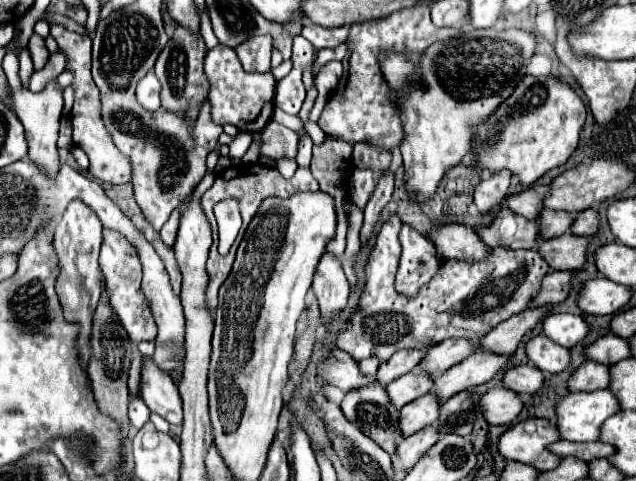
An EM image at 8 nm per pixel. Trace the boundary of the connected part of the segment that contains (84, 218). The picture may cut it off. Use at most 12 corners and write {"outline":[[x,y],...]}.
{"outline":[[70,201],[54,229],[56,291],[90,359],[102,223]]}

